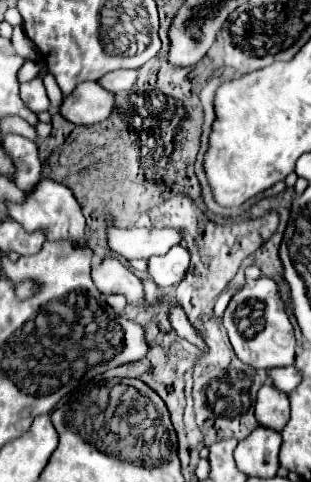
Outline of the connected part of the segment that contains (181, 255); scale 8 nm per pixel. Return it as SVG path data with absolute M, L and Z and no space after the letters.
M175 246L163 256L149 258L149 274L153 276L153 282L161 288L179 284L185 278L187 268L189 268L189 252L183 246Z

